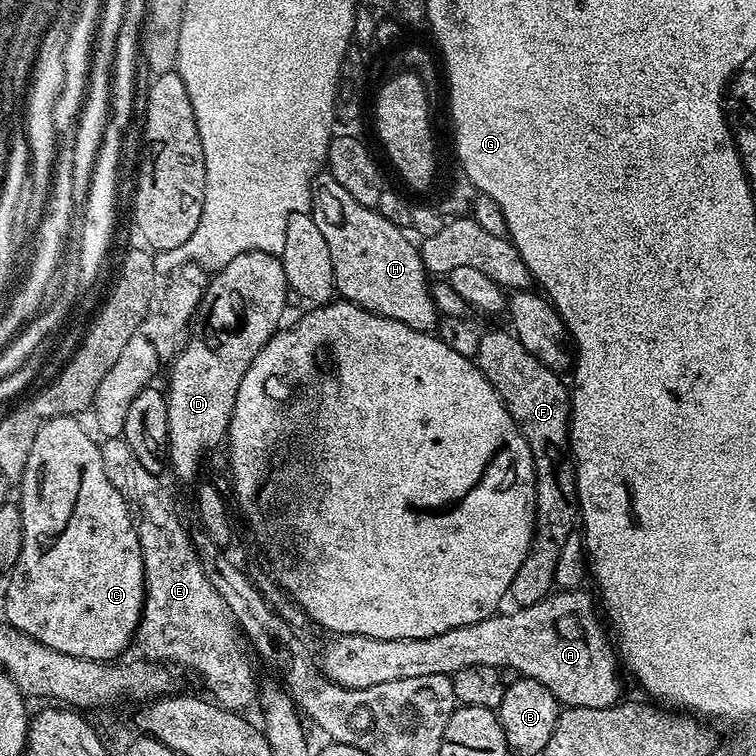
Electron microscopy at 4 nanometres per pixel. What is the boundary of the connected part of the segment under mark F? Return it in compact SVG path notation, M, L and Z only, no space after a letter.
M508 330L485 331L480 338L474 361L482 375L494 386L506 410L519 426L532 451L536 467L536 535L522 570L514 574L508 596L516 608L529 608L553 591L555 564L559 552L578 520L576 502L576 466L568 447L570 392L559 375L530 354Z

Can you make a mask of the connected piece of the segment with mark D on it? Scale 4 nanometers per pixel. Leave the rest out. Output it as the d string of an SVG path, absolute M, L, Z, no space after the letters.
M265 252L238 254L233 261L217 271L207 283L206 290L196 311L189 339L182 351L175 355L170 370L168 397L168 461L170 472L177 480L192 483L206 451L223 443L228 433L238 386L254 358L274 337L281 327L280 320L286 308L286 294L290 289L281 257Z

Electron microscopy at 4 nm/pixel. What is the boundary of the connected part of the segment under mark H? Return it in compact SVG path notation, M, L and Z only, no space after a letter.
M321 174L312 182L311 216L322 232L330 250L336 279L335 291L351 304L362 306L379 316L394 318L419 332L435 333L438 328L438 313L430 291L430 273L424 267L419 247L404 237L399 223L387 221L377 210L362 206L346 194L343 186L338 186L336 179Z

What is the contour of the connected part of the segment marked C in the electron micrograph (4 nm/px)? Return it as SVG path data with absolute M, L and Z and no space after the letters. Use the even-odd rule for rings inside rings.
M58 416L45 421L38 430L37 437L30 449L29 461L26 462L25 472L21 474L18 487L20 487L20 513L22 514L22 554L18 554L18 562L10 570L12 576L8 580L8 593L4 596L4 616L11 627L24 632L30 638L42 642L42 646L50 646L50 650L58 650L62 654L70 654L74 658L86 658L87 660L115 661L128 644L133 643L136 628L140 625L140 615L144 612L144 559L142 558L142 546L136 533L136 525L132 523L132 515L128 504L118 494L116 487L106 478L106 466L102 466L102 454L100 444L92 441L93 433L79 424L76 416Z

